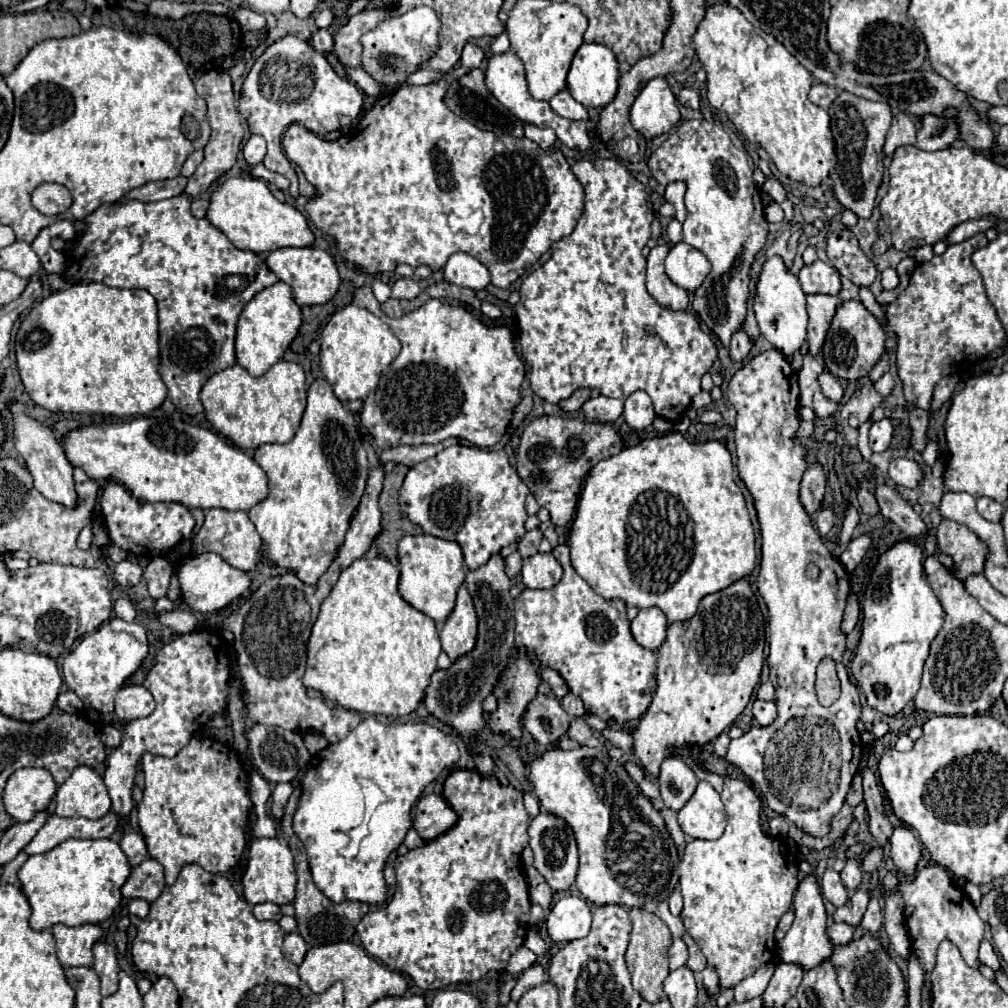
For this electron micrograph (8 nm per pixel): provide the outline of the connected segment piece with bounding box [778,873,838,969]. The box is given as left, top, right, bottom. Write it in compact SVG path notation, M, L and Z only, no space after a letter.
M814 873L806 875L794 895L794 913L796 919L790 927L790 931L786 933L786 937L778 943L779 961L784 963L798 963L804 969L812 969L818 963L822 963L826 957L830 957L834 953L834 949L838 945L834 945L826 933L826 907L820 895L820 881Z

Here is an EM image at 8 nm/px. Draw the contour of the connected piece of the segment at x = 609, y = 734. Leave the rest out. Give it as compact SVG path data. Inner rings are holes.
M605 729L601 734L614 746L619 747L624 753L632 750L633 738L629 732L622 732L615 729Z

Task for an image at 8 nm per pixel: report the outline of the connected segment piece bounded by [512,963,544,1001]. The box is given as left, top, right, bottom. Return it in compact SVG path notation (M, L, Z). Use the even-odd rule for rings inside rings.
M534 963L528 971L524 971L524 973L518 977L518 983L516 983L514 991L512 991L512 999L518 1001L524 991L528 991L528 989L540 985L542 981L544 981L544 967L542 967L540 963Z

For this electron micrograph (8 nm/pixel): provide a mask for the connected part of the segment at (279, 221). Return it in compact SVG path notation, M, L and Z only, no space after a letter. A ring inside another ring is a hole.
M248 175L230 177L214 189L206 209L206 219L216 229L220 229L238 249L252 253L270 253L280 247L308 247L314 241L306 217L296 207L280 203L262 179Z

